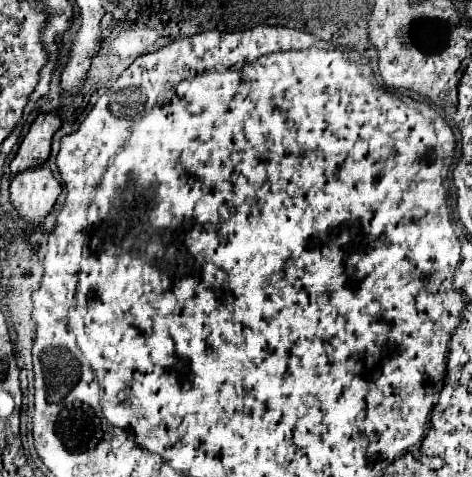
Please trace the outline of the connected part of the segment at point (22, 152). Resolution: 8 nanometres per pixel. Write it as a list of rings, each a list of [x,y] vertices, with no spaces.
[[[38,115],[38,119],[32,123],[28,135],[20,143],[16,157],[10,163],[12,175],[18,175],[28,169],[36,169],[48,161],[50,141],[52,141],[52,135],[60,129],[60,125],[62,125],[62,121],[58,115]]]

